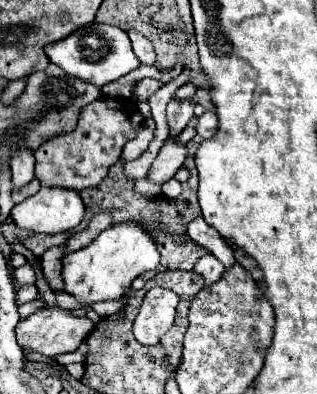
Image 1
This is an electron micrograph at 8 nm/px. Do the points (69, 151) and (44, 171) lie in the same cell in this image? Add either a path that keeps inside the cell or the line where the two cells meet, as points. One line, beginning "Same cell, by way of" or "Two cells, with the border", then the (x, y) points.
Same cell, by way of (59, 163)

